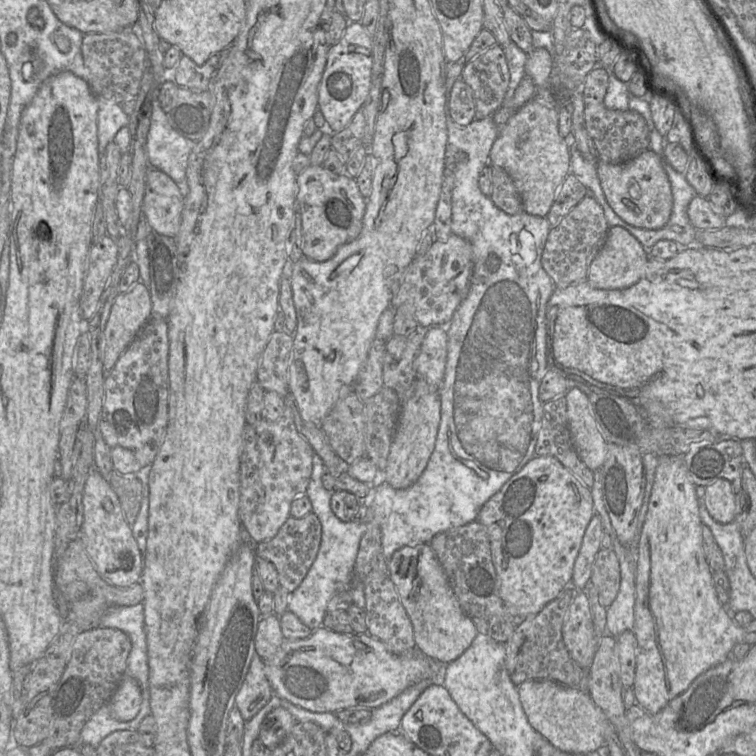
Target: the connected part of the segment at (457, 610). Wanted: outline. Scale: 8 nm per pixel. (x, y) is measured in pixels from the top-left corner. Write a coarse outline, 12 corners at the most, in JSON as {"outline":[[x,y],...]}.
{"outline":[[430,545],[398,549],[388,576],[415,647],[448,664],[478,630]]}

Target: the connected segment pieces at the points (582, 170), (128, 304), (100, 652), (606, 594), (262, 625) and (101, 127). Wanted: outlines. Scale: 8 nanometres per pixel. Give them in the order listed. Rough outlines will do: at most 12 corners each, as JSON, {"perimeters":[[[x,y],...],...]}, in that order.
{"perimeters":[[[573,140],[570,174],[586,186],[586,196],[595,197],[607,223],[626,229],[629,224],[614,212],[606,199],[597,164],[583,158]],[[148,288],[115,298],[104,330],[110,372],[152,316]],[[82,630],[53,691],[44,743],[79,749],[126,673],[131,640]],[[601,548],[592,566],[593,585],[605,608],[621,581],[613,548]],[[262,615],[255,636],[263,660],[284,641],[279,616]],[[98,97],[98,151],[128,126],[120,104]]]}

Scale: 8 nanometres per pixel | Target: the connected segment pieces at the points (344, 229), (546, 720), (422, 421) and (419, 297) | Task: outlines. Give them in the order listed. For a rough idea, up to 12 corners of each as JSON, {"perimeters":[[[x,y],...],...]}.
{"perimeters":[[[309,165],[297,176],[303,256],[332,258],[360,235],[355,178]],[[553,680],[518,686],[530,725],[588,754],[614,725],[587,692]],[[416,378],[381,477],[406,489],[423,473],[441,420],[439,390]],[[452,233],[413,259],[391,300],[445,326],[469,292],[473,252]]]}

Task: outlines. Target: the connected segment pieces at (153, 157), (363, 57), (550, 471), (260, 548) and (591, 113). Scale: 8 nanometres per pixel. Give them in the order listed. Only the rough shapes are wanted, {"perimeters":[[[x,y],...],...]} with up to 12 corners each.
{"perimeters":[[[154,99],[148,164],[188,192],[188,159],[196,143],[173,129]],[[349,22],[331,46],[318,109],[339,132],[365,103],[373,44]],[[535,455],[481,508],[513,616],[571,587],[591,490]],[[316,514],[290,516],[254,547],[275,566],[280,587],[302,583],[320,547]],[[610,70],[582,85],[585,128],[600,160],[620,164],[649,149],[633,110],[604,104]]]}

